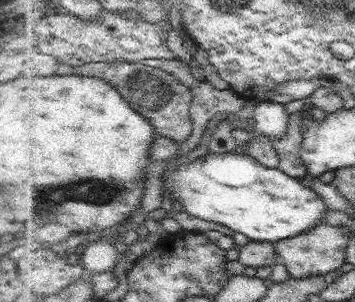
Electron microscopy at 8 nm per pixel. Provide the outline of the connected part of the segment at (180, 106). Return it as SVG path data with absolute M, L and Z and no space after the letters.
M92 61L68 69L75 69L72 71L73 74L98 77L112 83L137 110L154 122L158 136L171 137L184 145L185 141L195 133L195 119L191 110L195 99L193 89L174 74L150 66L150 69L144 69L142 75L138 77L138 62L132 61L122 63Z

